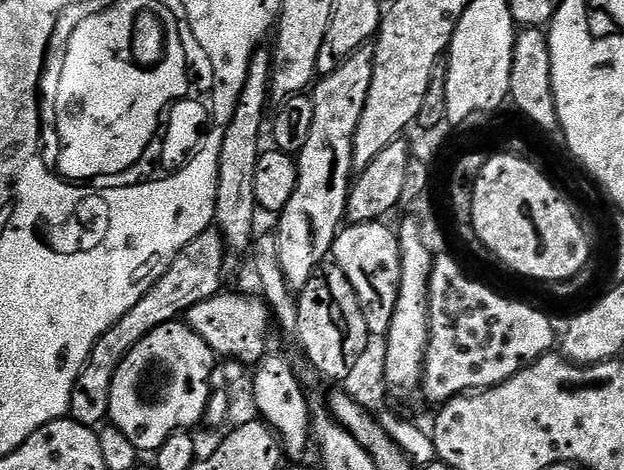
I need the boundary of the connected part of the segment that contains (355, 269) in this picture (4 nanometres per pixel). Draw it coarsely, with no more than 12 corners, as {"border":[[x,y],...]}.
{"border":[[384,222],[337,232],[336,263],[369,334],[388,335],[401,240]]}

